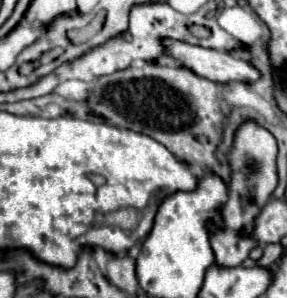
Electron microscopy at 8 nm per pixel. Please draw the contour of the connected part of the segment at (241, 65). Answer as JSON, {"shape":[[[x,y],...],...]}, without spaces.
{"shape":[[[164,38],[162,46],[168,56],[178,60],[184,68],[212,82],[254,82],[260,78],[250,62],[234,58],[228,52],[194,46],[188,42]]]}

